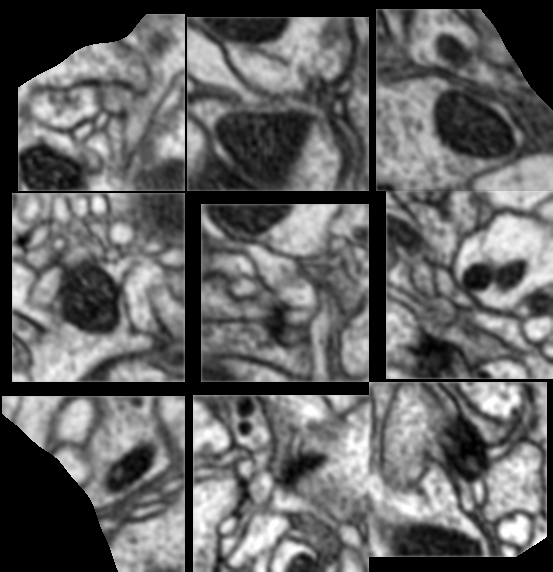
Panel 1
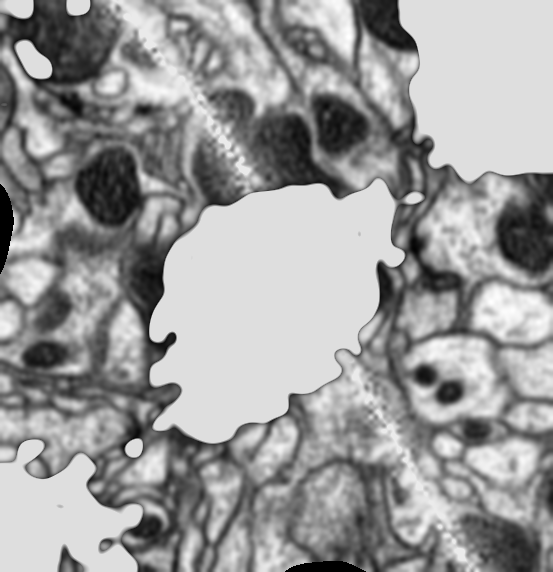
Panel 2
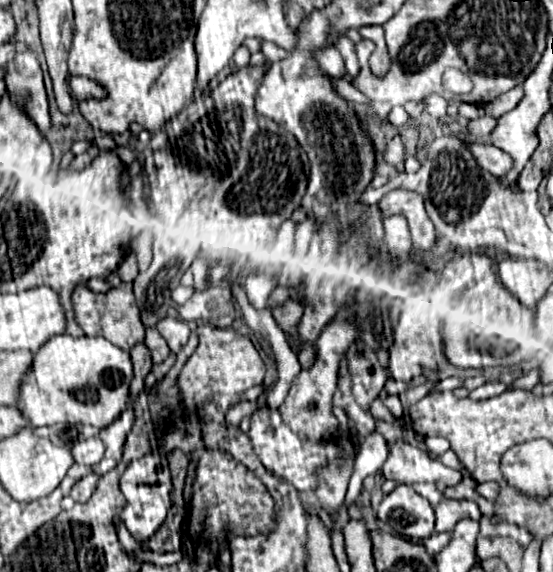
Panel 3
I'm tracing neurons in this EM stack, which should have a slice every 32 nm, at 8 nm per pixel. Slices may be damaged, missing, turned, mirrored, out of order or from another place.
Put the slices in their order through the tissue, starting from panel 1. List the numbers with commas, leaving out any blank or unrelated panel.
1, 3, 2

